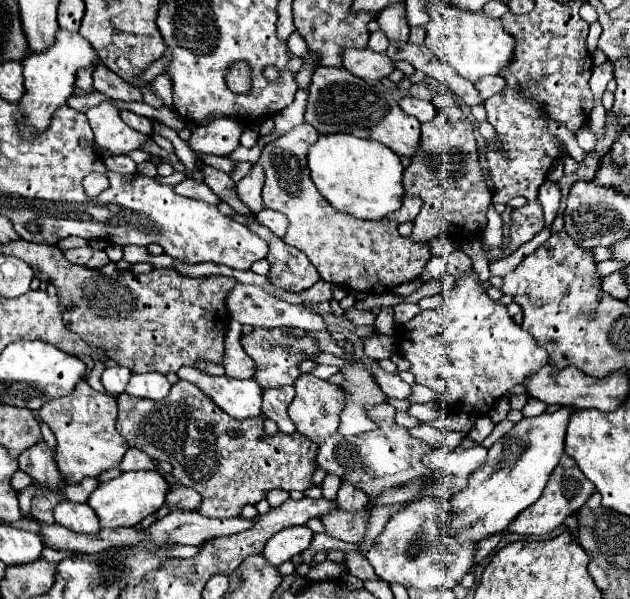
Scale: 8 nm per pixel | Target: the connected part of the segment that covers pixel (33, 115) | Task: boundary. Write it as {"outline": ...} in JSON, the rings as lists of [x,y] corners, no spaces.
{"outline":[[[59,29],[57,37],[53,41],[53,45],[49,45],[43,51],[35,51],[33,55],[29,55],[21,65],[23,65],[23,77],[25,77],[25,95],[21,97],[19,105],[21,105],[21,113],[25,117],[23,123],[23,137],[35,137],[41,129],[47,129],[49,119],[53,115],[53,111],[65,101],[69,95],[73,95],[75,89],[75,73],[81,67],[91,67],[99,61],[97,51],[93,49],[93,45],[83,39],[79,33],[67,31],[67,29]]]}

